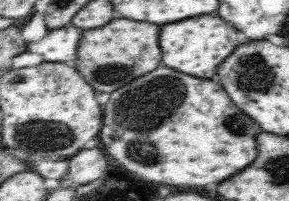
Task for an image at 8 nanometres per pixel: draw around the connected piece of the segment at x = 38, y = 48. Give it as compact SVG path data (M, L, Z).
M72 24L62 28L48 29L42 39L37 42L27 43L26 52L30 52L30 54L40 54L43 62L68 62L68 60L74 60L76 58L76 49L81 37L80 34L82 34L82 30L78 30L78 27Z

